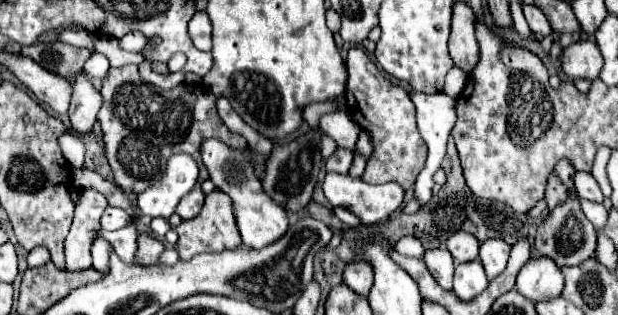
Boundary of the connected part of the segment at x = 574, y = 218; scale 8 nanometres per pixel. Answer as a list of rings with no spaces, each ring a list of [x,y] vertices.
[[[561,159],[561,161],[555,165],[555,173],[557,173],[557,177],[561,177],[561,183],[563,183],[565,189],[567,189],[567,201],[563,201],[563,203],[557,205],[555,209],[551,209],[549,215],[547,215],[547,219],[537,225],[535,249],[537,249],[541,255],[551,257],[553,261],[557,261],[559,267],[565,267],[565,265],[581,265],[581,261],[589,259],[589,257],[595,253],[595,247],[597,247],[597,233],[595,233],[593,223],[591,223],[591,221],[585,217],[585,213],[581,211],[579,195],[577,195],[577,193],[571,193],[571,189],[575,189],[573,177],[575,177],[575,173],[577,173],[577,171],[573,169],[573,163]]]

